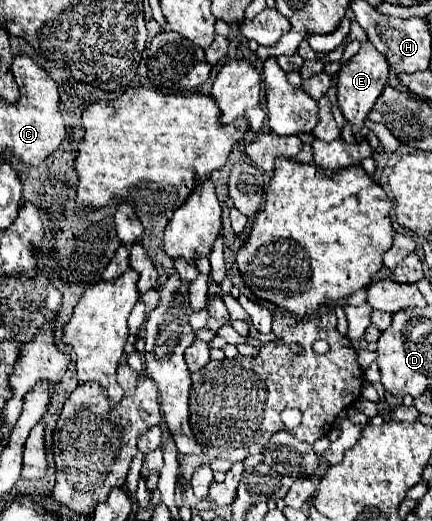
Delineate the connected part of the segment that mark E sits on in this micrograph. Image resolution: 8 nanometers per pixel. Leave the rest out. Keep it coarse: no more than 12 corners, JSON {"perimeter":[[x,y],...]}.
{"perimeter":[[370,41],[338,73],[338,105],[352,125],[388,81],[386,57]]}

